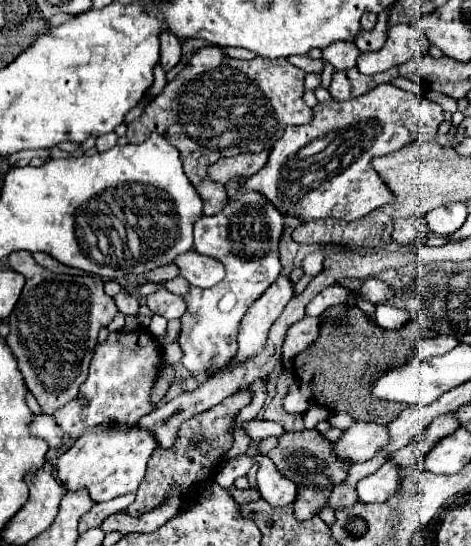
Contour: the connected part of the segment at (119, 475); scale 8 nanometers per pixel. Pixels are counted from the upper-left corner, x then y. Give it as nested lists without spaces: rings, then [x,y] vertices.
[[[98,427],[96,431],[78,437],[76,443],[56,461],[56,475],[68,491],[86,487],[94,501],[110,501],[122,493],[138,491],[146,463],[156,447],[156,437],[152,437],[152,431],[146,431],[144,427]]]

